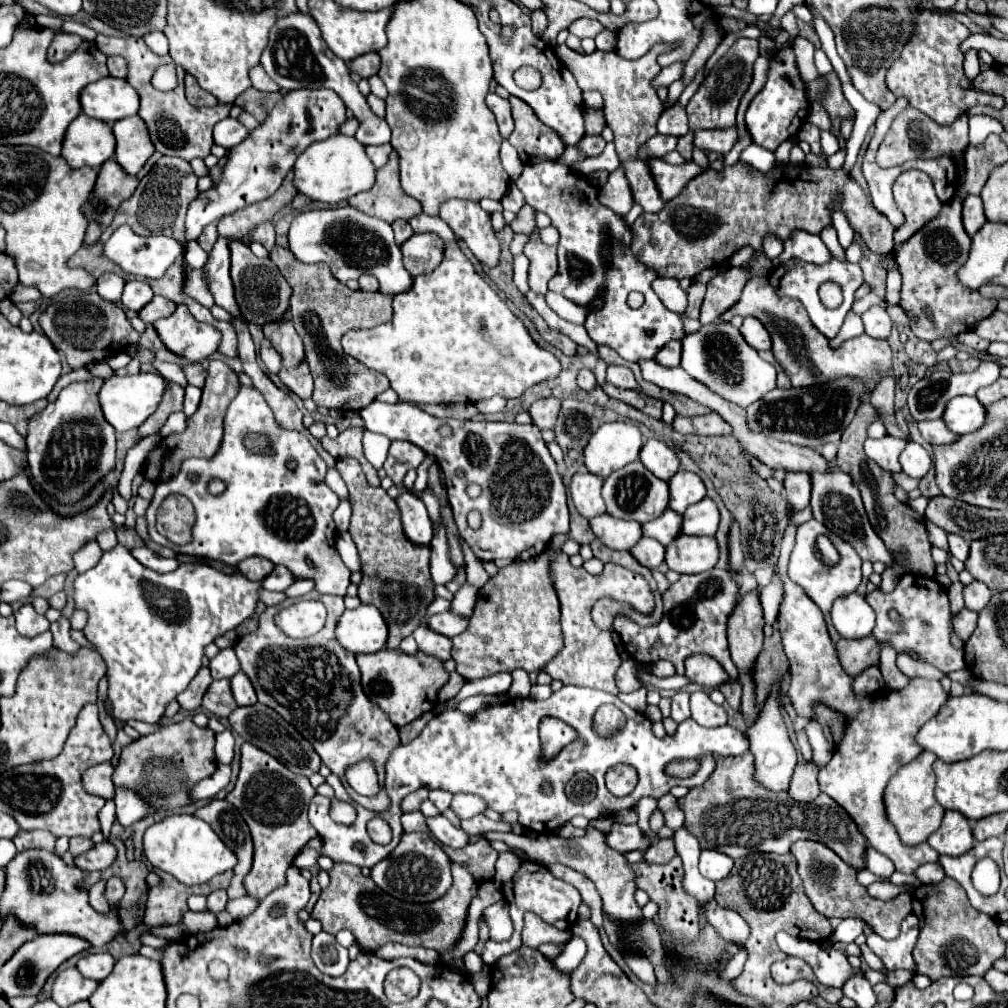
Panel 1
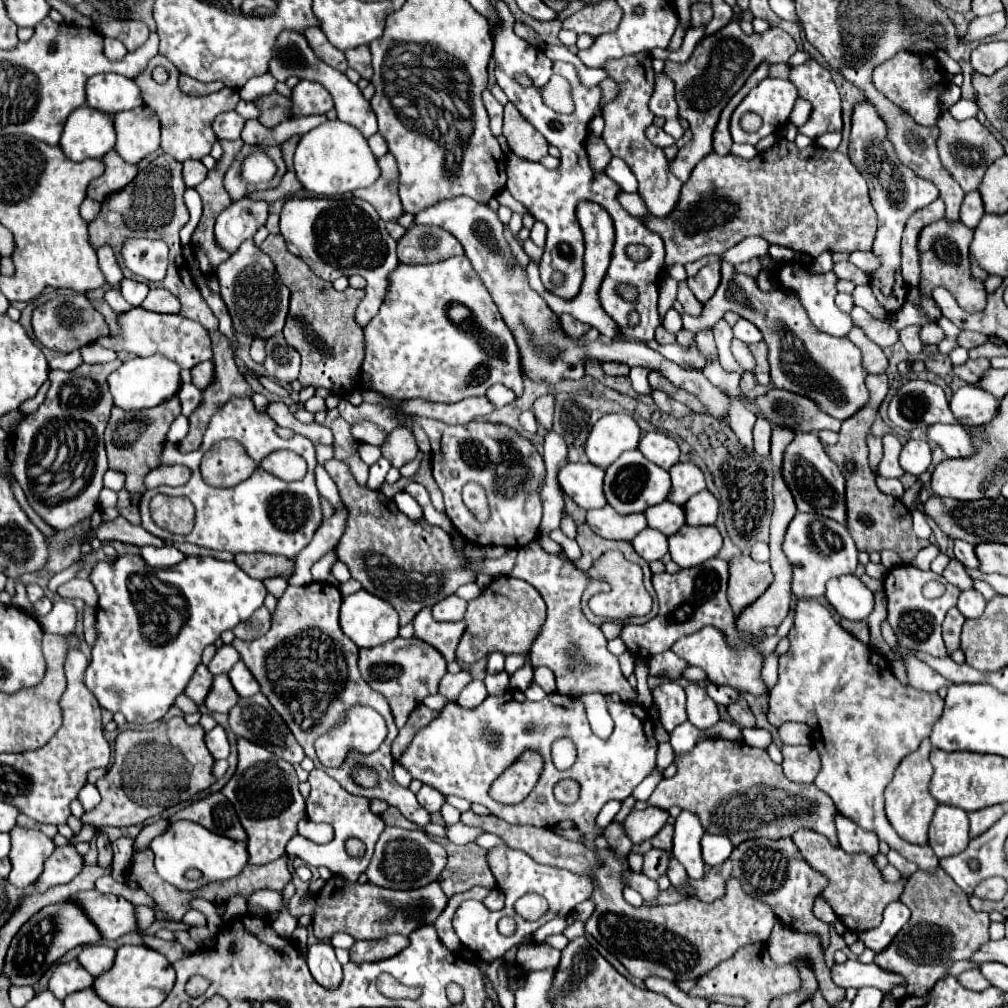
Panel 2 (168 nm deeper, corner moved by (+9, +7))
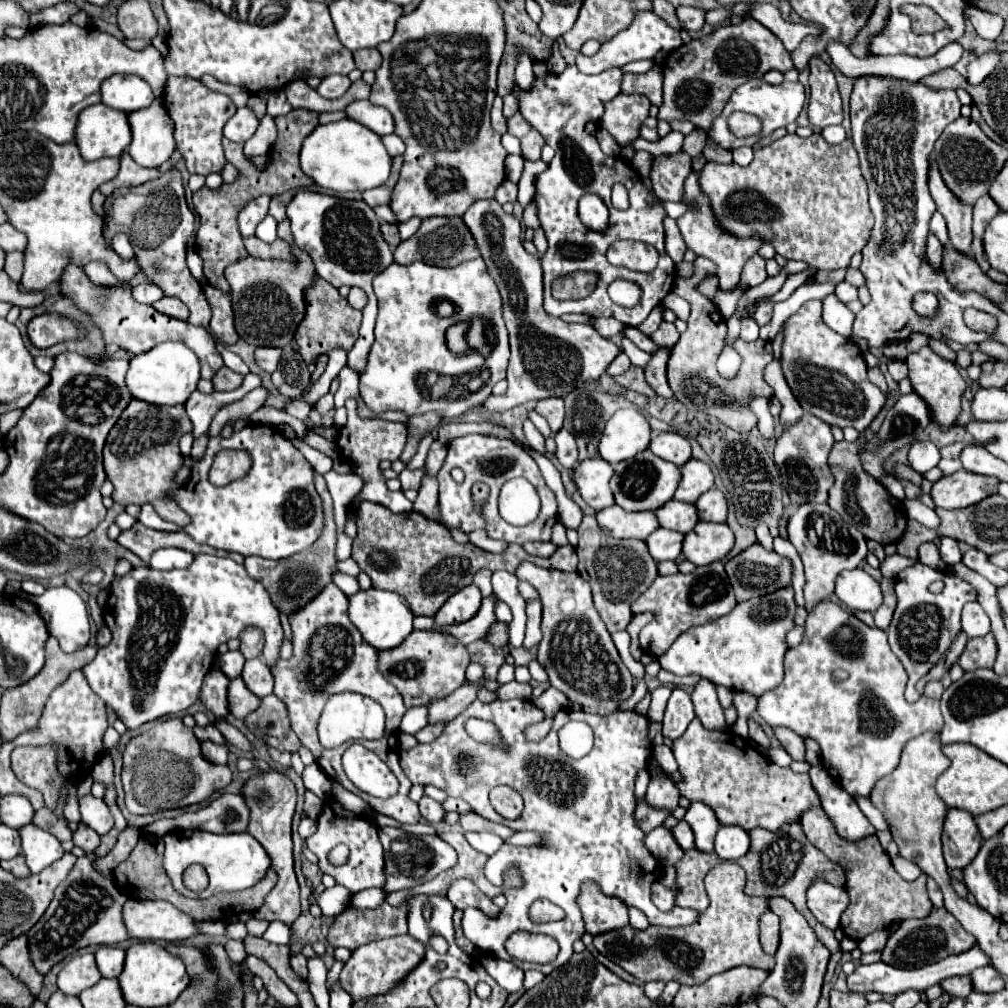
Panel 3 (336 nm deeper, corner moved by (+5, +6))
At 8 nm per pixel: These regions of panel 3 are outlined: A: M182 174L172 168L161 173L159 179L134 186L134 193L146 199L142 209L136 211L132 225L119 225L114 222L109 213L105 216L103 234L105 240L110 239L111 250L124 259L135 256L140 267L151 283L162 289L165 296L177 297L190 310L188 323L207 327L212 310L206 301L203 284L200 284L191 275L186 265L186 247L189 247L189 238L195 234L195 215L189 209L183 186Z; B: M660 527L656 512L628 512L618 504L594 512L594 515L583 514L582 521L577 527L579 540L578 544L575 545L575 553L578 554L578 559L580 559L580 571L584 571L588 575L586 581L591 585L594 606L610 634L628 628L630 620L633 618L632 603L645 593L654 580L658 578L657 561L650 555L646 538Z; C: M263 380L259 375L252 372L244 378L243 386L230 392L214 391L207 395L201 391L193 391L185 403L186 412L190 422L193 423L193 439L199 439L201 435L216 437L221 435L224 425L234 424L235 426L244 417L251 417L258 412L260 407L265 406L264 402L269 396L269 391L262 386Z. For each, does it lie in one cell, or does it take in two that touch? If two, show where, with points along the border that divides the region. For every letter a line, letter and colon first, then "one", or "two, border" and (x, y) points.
A: two, border (112, 239), (117, 232), (123, 233), (128, 238), (134, 252)
B: two, border (594, 514), (597, 524), (611, 536), (645, 540)
C: two, border (261, 386), (253, 388), (241, 398), (222, 406), (211, 418), (206, 433)

